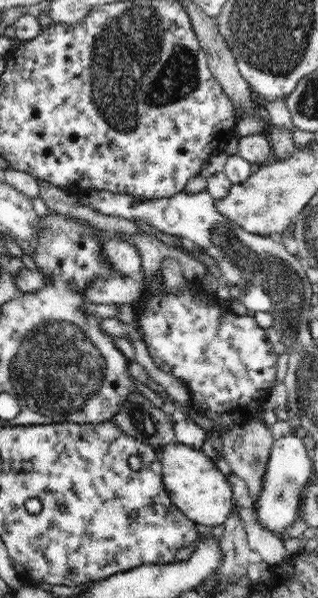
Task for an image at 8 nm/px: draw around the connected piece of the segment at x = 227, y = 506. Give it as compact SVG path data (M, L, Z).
M177 440L159 449L162 481L174 508L196 525L223 525L233 511L233 494L228 479L201 449L184 445Z

